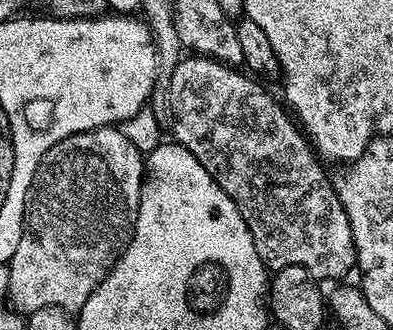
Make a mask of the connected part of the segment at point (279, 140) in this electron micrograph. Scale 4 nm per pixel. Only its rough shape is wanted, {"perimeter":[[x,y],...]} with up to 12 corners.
{"perimeter":[[202,54],[169,76],[174,143],[235,199],[268,269],[354,269],[300,125]]}

